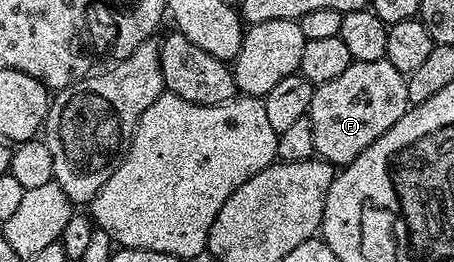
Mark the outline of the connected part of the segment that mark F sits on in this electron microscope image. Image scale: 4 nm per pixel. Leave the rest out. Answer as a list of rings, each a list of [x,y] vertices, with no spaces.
[[[385,58],[379,60],[367,60],[366,62],[353,62],[345,69],[335,80],[327,80],[327,84],[316,87],[311,96],[310,106],[307,117],[311,124],[311,136],[315,136],[315,155],[322,158],[324,162],[329,162],[335,168],[344,168],[350,166],[395,120],[399,120],[409,111],[411,103],[407,96],[407,78],[406,75],[395,68]]]

